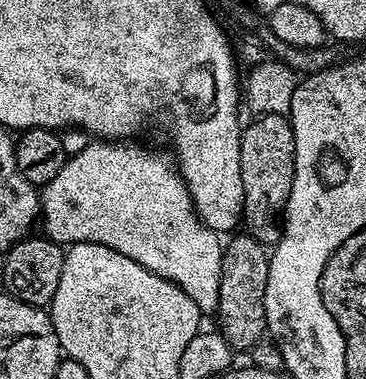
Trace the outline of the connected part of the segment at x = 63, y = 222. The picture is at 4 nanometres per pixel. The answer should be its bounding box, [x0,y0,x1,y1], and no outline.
[42,139,224,314]

